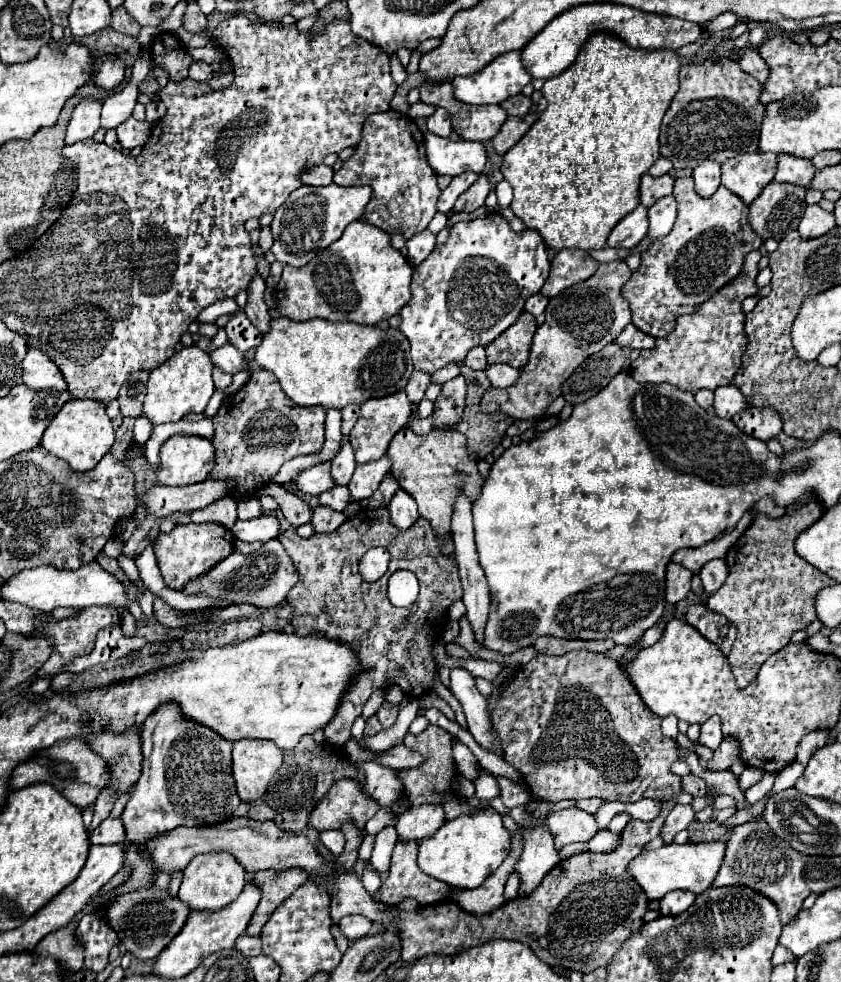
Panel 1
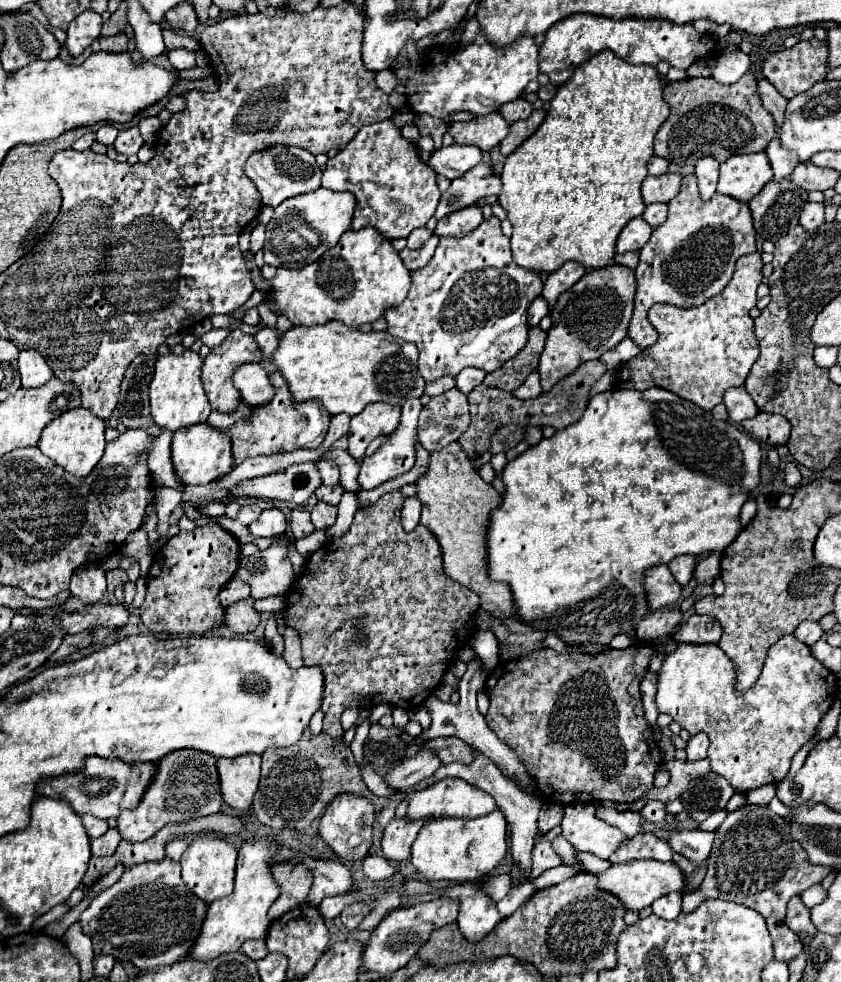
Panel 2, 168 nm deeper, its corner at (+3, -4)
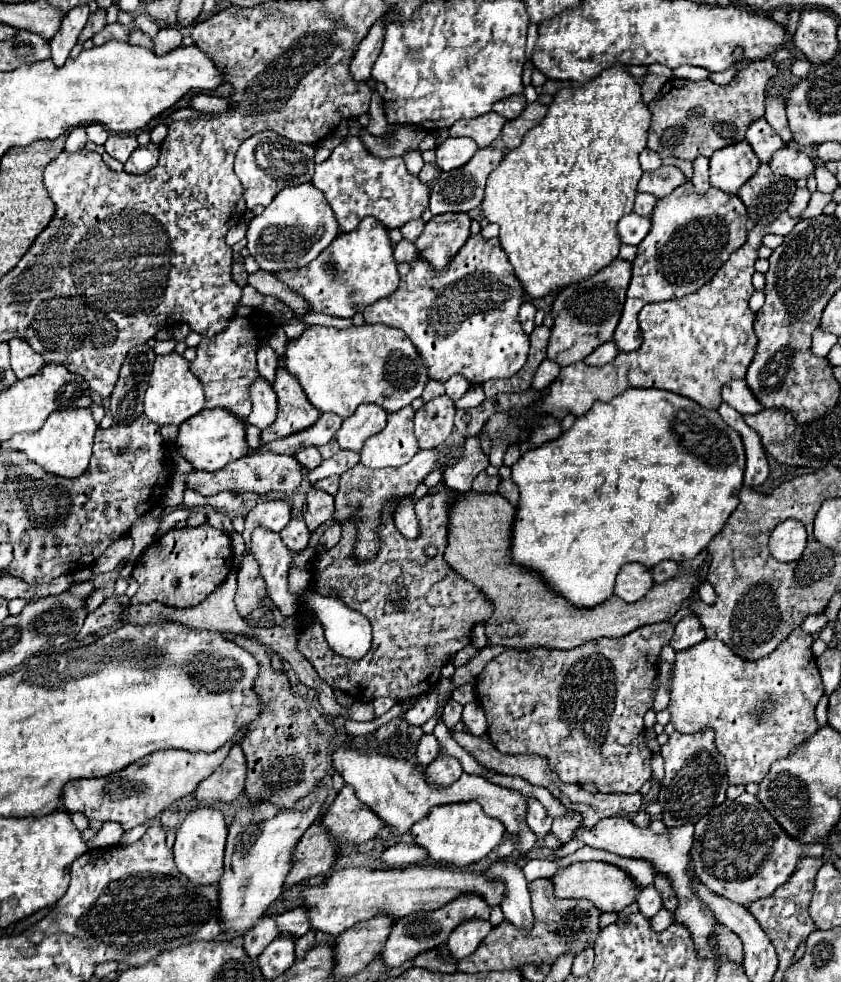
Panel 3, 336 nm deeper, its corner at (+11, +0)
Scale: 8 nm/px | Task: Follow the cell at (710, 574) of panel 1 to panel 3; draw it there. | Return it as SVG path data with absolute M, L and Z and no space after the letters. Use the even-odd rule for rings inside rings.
M704 580L704 582L698 586L698 596L700 596L700 600L706 602L706 604L714 604L714 602L716 602L716 592L714 592L714 588L712 588L712 584L710 584L708 580Z

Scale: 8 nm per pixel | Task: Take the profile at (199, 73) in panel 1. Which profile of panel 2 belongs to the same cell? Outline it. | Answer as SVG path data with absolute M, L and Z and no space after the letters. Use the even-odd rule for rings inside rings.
M176 48L176 50L170 50L168 52L168 58L170 58L170 64L176 68L176 70L184 70L184 68L194 68L196 62L194 62L194 52L186 50L186 48Z

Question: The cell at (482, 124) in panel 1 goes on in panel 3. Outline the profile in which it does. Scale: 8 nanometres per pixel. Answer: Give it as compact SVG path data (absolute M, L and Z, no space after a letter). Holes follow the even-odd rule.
M488 112L486 116L458 120L454 126L450 126L450 136L468 136L468 138L476 140L476 144L480 148L486 148L500 134L504 122L506 122L504 116L500 116L496 112Z

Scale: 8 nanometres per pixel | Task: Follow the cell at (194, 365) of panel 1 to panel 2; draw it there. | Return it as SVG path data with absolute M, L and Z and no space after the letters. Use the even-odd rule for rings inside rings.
M184 350L182 354L158 356L156 372L150 384L150 408L152 408L152 418L160 428L176 432L180 428L208 420L212 406L204 392L200 370L202 370L202 358L192 350Z

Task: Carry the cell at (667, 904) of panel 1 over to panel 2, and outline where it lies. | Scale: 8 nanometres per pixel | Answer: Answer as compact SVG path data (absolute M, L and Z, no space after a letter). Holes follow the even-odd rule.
M670 892L666 896L660 896L652 904L652 912L664 920L674 920L680 914L680 904L682 904L682 894L680 892Z

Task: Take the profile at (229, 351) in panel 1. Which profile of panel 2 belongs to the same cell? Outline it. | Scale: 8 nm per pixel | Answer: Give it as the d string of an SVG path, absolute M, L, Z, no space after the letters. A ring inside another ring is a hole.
M244 364L234 372L234 384L240 390L246 404L258 408L274 398L274 388L266 370L260 364Z

